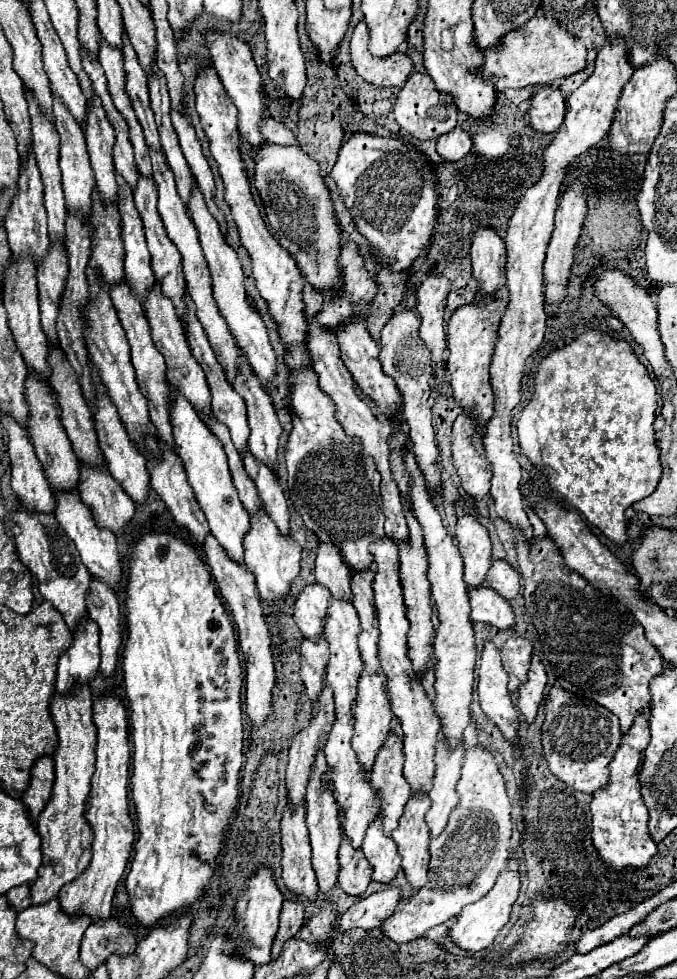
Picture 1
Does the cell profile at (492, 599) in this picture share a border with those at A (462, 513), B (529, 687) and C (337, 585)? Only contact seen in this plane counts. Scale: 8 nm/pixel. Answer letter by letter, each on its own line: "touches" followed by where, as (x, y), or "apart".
A: touches (476, 585)
B: apart
C: apart

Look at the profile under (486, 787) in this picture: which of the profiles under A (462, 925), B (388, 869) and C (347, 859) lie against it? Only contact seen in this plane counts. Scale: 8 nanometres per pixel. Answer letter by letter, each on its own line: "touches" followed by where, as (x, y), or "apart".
A: touches (487, 891)
B: apart
C: apart

